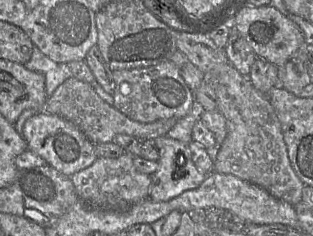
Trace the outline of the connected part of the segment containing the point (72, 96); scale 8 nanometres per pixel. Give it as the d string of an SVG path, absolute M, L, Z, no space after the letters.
M70 77L63 81L46 99L43 111L61 116L76 125L93 143L112 142L117 134L127 134L141 141L166 135L180 118L160 119L151 123L131 120L114 106L105 102L90 83Z

